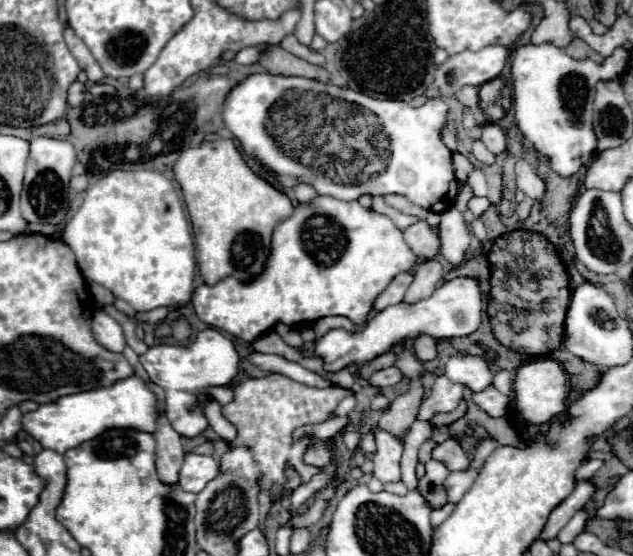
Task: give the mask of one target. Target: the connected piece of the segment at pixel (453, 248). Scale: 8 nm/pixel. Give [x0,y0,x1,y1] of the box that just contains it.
[439,207,471,267]

